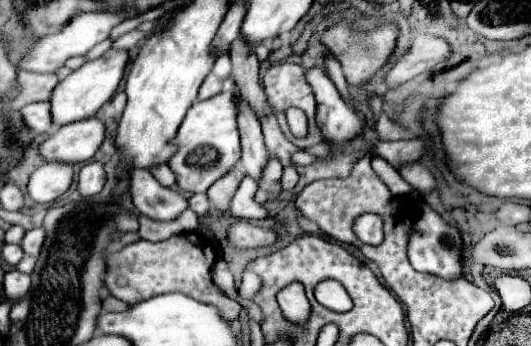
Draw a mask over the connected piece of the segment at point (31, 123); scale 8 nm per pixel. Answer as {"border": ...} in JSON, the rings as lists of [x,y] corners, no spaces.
{"border":[[[31,103],[21,109],[23,121],[33,133],[51,133],[55,125],[51,123],[51,111],[49,103]]]}

